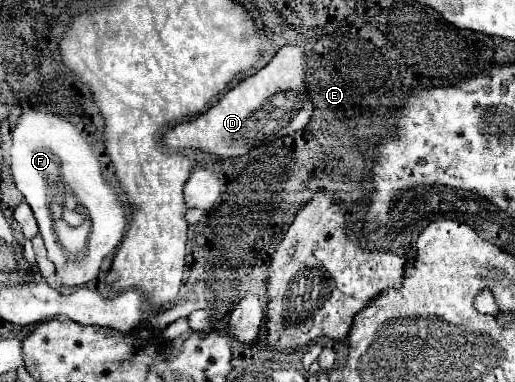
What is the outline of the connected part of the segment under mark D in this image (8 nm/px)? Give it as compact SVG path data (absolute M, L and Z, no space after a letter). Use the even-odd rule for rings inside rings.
M284 45L266 67L262 67L252 77L240 81L234 89L222 95L220 101L212 105L204 115L198 115L188 123L170 129L164 135L164 145L172 149L196 147L220 157L238 157L246 155L252 147L258 147L264 137L276 139L280 135L288 135L302 129L310 121L312 113L314 103L308 95L306 85L304 51L298 45Z

